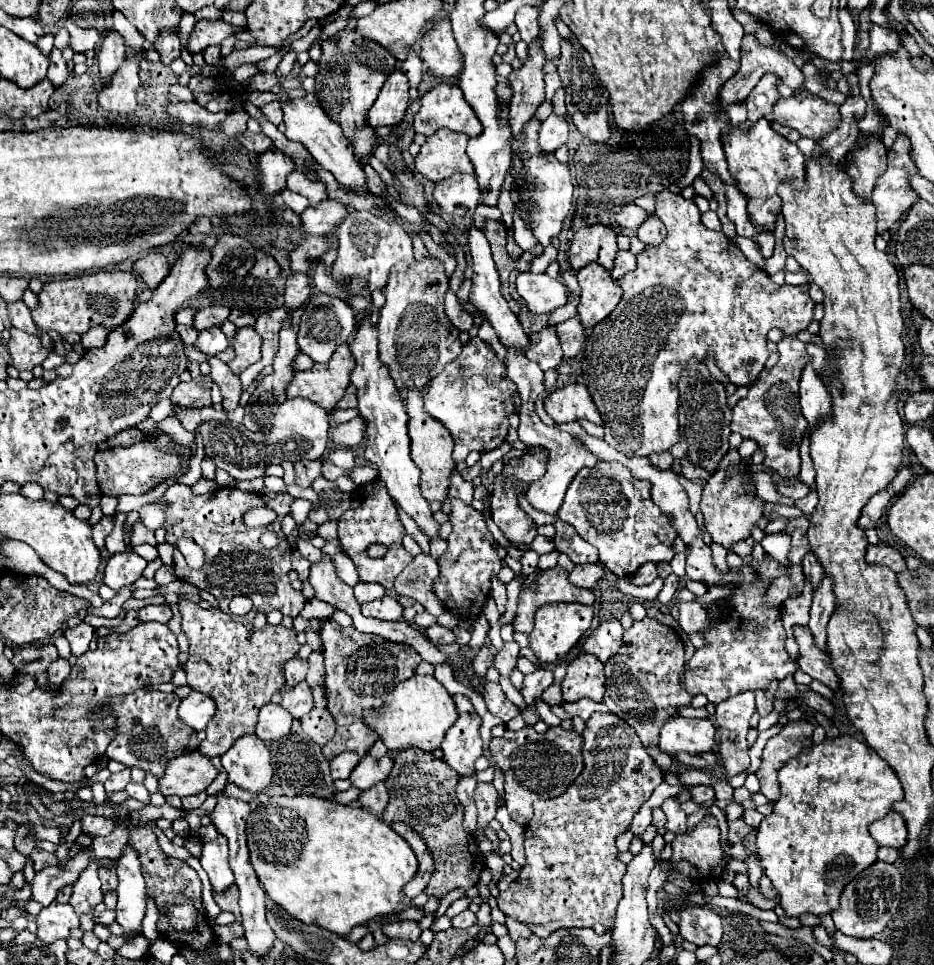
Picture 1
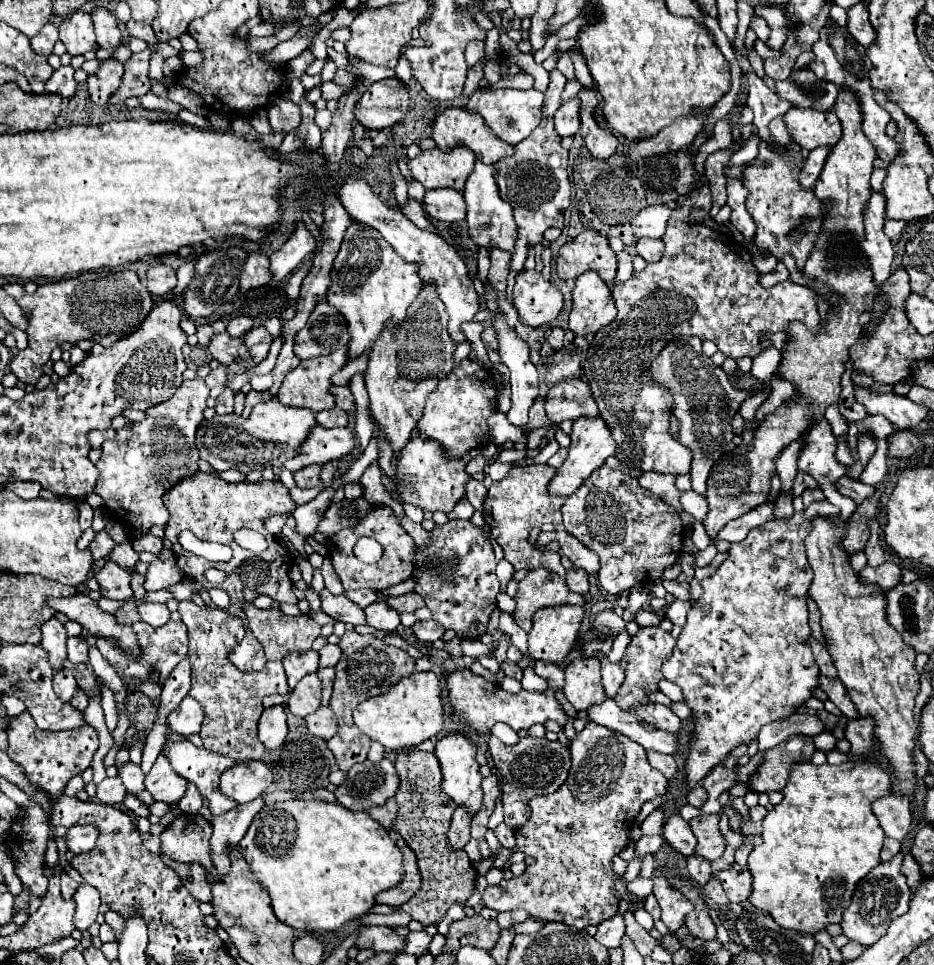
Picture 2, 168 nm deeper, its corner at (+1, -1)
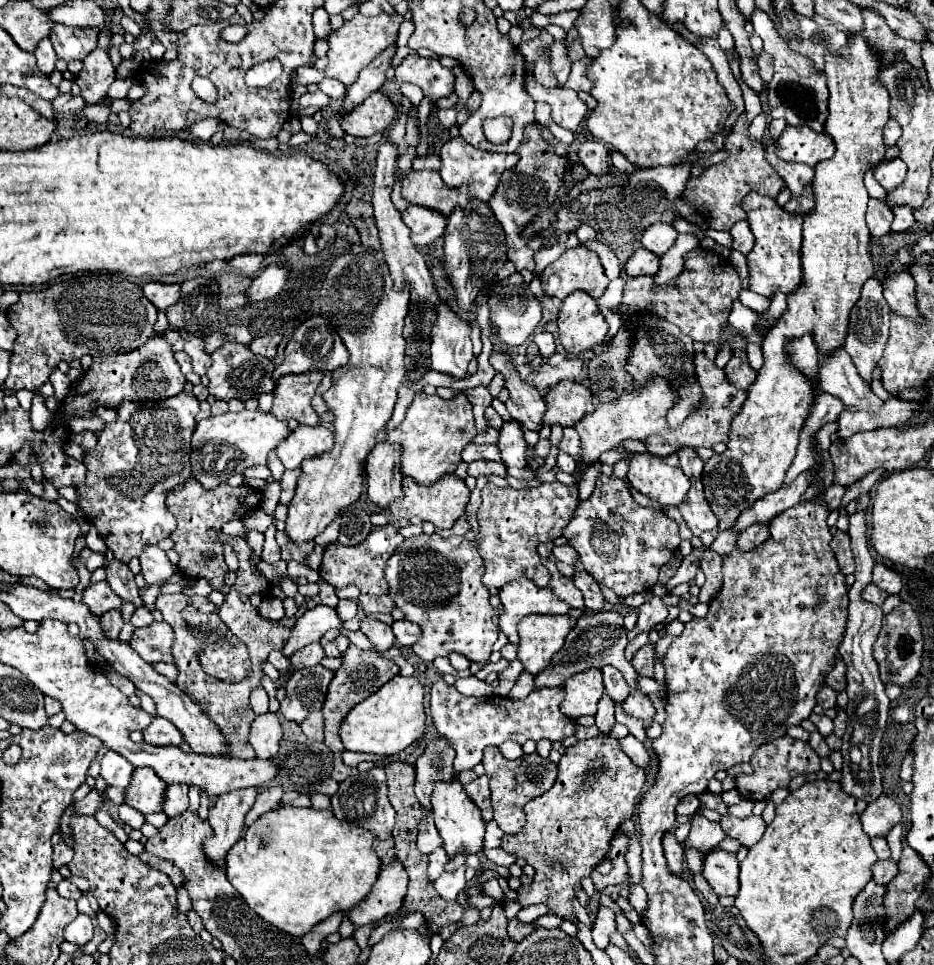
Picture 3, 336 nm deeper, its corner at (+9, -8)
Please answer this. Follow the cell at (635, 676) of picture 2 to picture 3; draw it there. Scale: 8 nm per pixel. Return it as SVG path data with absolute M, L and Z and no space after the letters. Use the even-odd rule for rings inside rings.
M647 643L643 649L637 651L637 655L631 661L631 665L637 669L639 675L653 677L653 661L655 661L655 645Z

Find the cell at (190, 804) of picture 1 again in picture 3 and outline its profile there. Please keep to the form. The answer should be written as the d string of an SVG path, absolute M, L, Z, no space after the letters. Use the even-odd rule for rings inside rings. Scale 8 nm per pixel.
M185 783L167 785L167 789L165 789L165 801L163 801L163 811L165 811L167 817L177 817L183 811L187 811L187 807L189 807L187 791L189 791L189 787Z

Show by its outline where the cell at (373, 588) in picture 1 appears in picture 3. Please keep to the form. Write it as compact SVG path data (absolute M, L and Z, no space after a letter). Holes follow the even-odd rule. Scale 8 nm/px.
M341 599L339 605L335 607L335 611L337 611L337 615L339 615L341 621L349 621L349 619L353 619L353 617L357 615L359 607L357 607L357 603L351 601L351 599Z

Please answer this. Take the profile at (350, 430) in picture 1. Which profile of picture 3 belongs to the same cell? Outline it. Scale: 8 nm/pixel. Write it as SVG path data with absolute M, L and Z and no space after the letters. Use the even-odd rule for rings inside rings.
M299 425L285 441L277 447L279 459L285 469L297 469L305 457L315 457L315 453L323 453L331 449L331 429L323 425L307 427Z

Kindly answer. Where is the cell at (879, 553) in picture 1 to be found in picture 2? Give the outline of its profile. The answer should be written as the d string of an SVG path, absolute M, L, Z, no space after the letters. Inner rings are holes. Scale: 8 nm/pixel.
M883 562L879 566L869 566L867 564L859 572L859 576L867 584L879 584L879 586L883 586L883 590L889 590L891 586L901 582L901 568L893 562Z

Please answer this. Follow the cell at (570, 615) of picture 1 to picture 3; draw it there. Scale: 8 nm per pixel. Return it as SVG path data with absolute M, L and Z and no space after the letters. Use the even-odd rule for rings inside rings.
M527 615L519 623L517 659L525 671L535 675L545 669L551 657L563 647L571 621L567 615Z

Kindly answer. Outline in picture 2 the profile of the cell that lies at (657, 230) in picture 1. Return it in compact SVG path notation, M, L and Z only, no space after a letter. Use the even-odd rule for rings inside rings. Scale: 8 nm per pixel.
M641 238L635 242L637 254L643 256L647 262L657 262L663 256L663 242L661 240L649 240L649 238Z

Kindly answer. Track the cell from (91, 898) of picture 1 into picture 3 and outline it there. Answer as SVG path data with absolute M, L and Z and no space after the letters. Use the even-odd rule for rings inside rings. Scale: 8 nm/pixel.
M79 913L65 929L65 941L75 943L75 945L85 945L93 939L93 925L91 925L91 917Z

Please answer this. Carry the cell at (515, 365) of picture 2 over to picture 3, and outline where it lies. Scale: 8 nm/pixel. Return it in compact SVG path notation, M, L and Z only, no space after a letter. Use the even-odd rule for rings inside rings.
M517 421L505 423L501 433L499 433L499 441L497 447L501 451L501 461L507 467L507 473L519 481L531 481L535 477L535 473L529 469L527 461L525 461L525 439L523 439L523 431L521 425Z

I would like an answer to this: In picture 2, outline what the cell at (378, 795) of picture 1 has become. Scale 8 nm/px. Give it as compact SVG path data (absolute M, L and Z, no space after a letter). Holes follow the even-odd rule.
M391 798L389 802L385 802L381 806L373 806L367 812L371 814L373 820L377 820L379 824L383 824L385 828L391 828L391 822L395 820L395 814L397 814L397 806L395 806L395 800Z

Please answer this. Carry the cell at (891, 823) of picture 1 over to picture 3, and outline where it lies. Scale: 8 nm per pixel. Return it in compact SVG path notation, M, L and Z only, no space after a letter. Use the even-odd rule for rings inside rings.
M881 795L873 803L869 803L865 813L861 815L863 831L869 837L887 835L889 829L899 821L901 821L901 807L887 795Z

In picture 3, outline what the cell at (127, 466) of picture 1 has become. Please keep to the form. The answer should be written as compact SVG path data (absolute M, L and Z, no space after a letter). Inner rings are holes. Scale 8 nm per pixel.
M179 393L179 395L175 395L175 397L169 397L169 399L163 399L163 401L155 401L155 403L149 403L149 401L147 401L147 403L135 403L135 401L123 399L123 401L115 407L115 411L117 411L117 421L105 423L105 427L95 433L95 435L97 435L97 445L95 445L93 449L89 449L89 451L83 453L83 465L87 467L87 477L85 477L85 483L81 483L79 489L77 489L77 497L79 497L79 499L77 499L77 507L83 511L85 519L95 525L95 529L99 531L99 537L101 537L101 539L107 543L107 547L113 551L115 559L121 561L121 563L129 563L133 557L139 557L141 551L143 551L147 545L157 545L157 541L169 537L169 535L175 531L175 527L177 527L175 517L169 513L169 509L167 509L167 505L165 505L165 497L167 497L167 493L169 493L175 485L179 485L179 483L183 483L183 481L187 481L187 479L191 477L189 453L191 453L191 435L193 435L193 431L195 431L195 415L199 413L199 401L195 399L193 393Z

